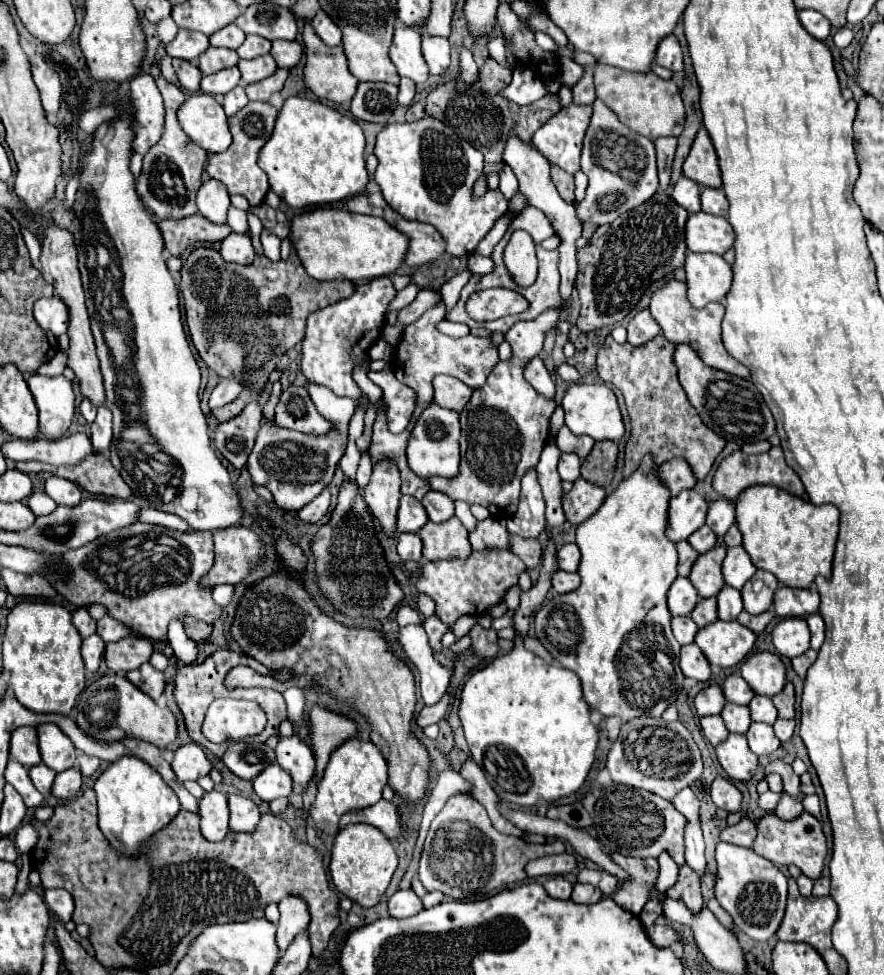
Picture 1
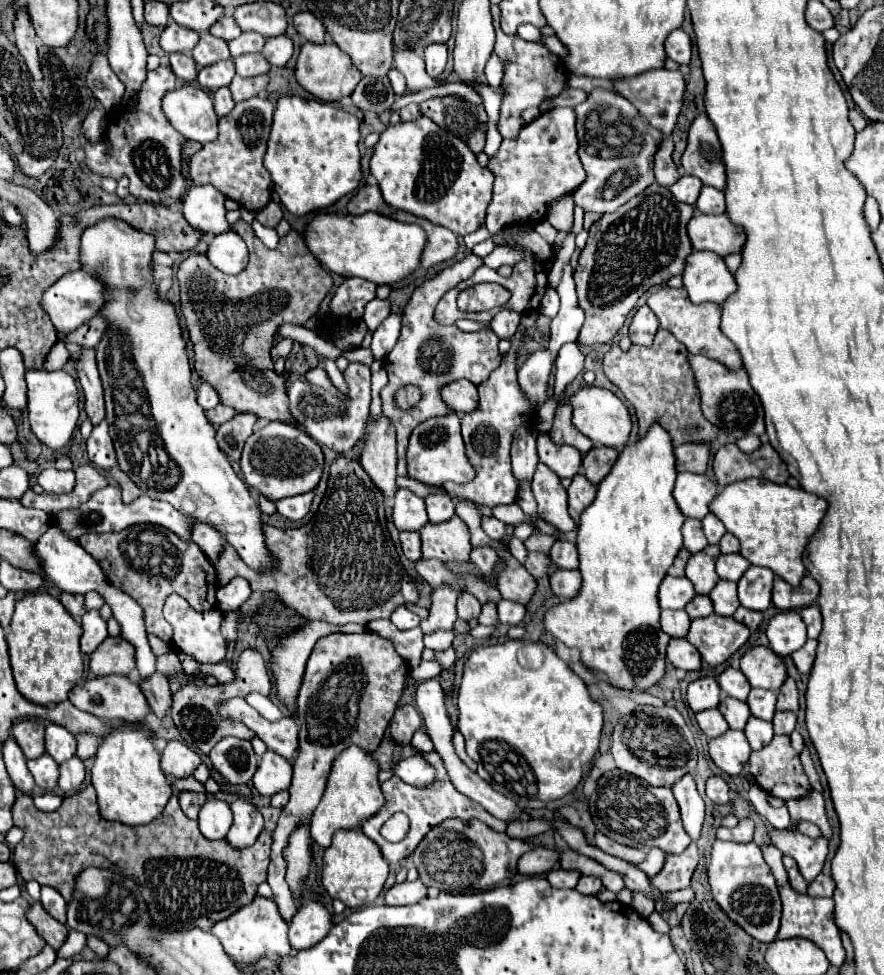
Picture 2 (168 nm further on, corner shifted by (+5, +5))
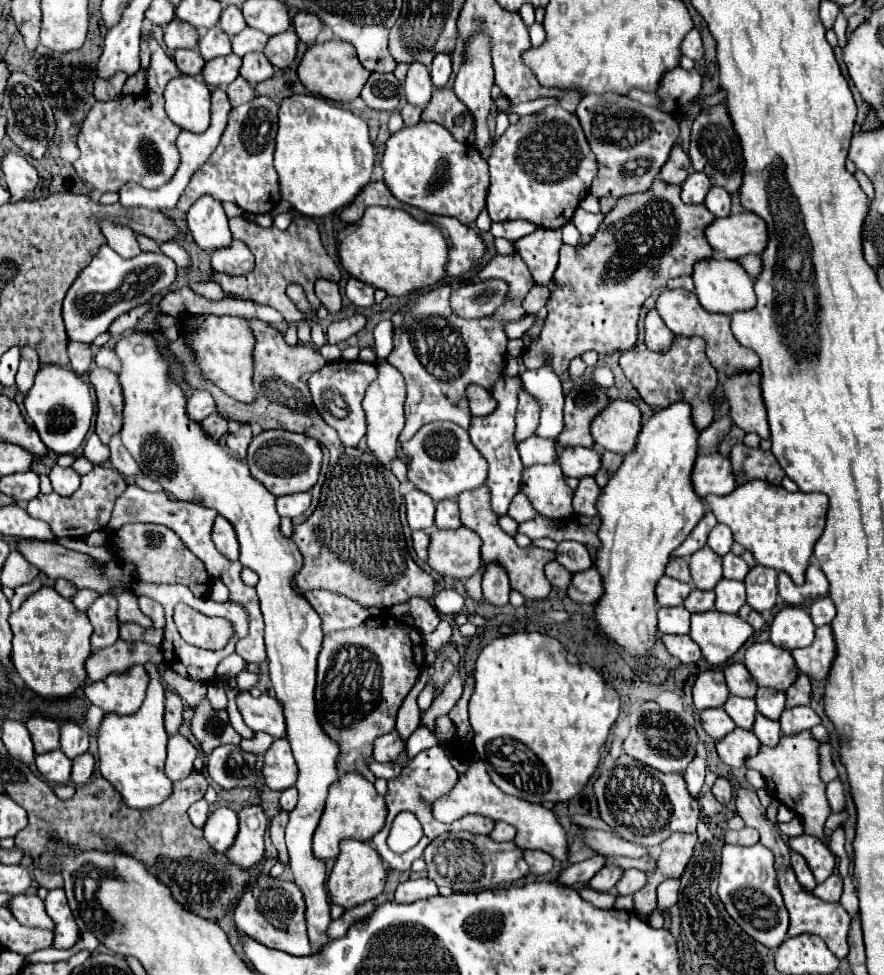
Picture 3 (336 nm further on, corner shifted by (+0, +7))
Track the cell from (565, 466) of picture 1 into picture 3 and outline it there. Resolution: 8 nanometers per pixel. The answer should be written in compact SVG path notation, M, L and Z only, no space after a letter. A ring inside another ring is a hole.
M565 448L557 456L557 464L561 466L563 474L569 478L585 478L595 476L595 472L601 466L601 458L593 448Z

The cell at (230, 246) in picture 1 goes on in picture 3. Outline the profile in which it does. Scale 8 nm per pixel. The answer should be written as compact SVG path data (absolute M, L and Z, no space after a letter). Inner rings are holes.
M233 240L231 246L213 250L211 266L215 272L223 272L229 276L245 276L253 270L253 254L241 240Z

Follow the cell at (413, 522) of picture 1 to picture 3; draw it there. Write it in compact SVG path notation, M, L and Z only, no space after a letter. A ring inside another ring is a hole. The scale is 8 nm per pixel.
M413 488L405 496L407 504L407 522L411 530L431 530L435 526L433 514L435 514L435 504L429 494Z

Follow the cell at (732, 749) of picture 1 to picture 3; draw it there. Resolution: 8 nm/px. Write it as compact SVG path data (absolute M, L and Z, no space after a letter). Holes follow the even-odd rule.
M735 728L733 732L729 732L725 738L717 742L717 754L731 768L741 768L747 758L759 752L759 746L761 744L751 730Z

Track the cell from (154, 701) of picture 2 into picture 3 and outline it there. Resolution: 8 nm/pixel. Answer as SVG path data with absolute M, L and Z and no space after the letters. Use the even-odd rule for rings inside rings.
M167 690L165 692L165 730L167 734L175 734L179 730L183 722L183 710L185 710L183 700L175 692Z

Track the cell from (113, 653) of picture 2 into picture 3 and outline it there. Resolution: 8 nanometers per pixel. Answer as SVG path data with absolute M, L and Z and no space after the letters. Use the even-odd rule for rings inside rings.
M117 640L115 644L93 652L87 662L85 670L91 682L103 680L113 672L125 672L135 664L145 662L161 662L161 650L157 646L149 646L145 642L125 642Z

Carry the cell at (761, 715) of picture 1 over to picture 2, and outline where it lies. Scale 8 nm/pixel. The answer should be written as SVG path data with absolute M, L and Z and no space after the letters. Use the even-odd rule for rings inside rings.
M752 688L748 696L748 706L752 710L752 716L762 720L772 720L776 710L776 692L764 688Z

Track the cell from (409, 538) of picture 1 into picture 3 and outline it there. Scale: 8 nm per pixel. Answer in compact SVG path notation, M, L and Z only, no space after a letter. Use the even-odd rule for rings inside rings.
M413 530L413 548L415 548L415 554L421 558L421 560L427 560L427 546L429 546L429 532L423 532L423 530Z

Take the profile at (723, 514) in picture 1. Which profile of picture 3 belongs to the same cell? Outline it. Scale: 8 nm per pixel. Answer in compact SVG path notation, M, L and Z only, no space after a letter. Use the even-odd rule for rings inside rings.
M717 524L711 534L709 534L709 540L707 540L707 546L717 552L717 554L727 554L731 550L731 544L733 544L733 536L731 536L731 530L725 526L725 524Z

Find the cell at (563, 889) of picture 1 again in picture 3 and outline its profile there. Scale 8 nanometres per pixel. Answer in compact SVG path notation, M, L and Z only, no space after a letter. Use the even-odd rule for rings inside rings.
M595 856L595 858L589 858L585 862L571 864L569 868L565 868L559 874L559 882L563 886L577 886L577 888L585 886L603 866L605 866L605 858L603 856Z

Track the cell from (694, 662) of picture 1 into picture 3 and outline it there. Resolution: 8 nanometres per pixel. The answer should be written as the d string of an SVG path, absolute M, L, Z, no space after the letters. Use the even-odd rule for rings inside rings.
M663 636L663 644L671 656L679 658L683 664L695 664L701 660L701 650L689 636Z

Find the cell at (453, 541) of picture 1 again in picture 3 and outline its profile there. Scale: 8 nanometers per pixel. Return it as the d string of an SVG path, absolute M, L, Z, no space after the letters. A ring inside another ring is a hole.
M467 526L431 532L427 564L449 578L471 578L481 568L481 538Z

